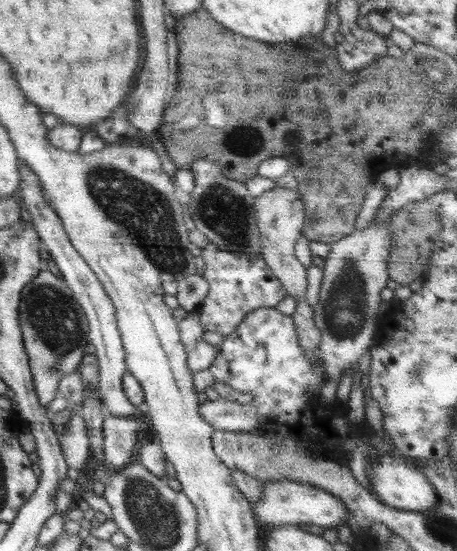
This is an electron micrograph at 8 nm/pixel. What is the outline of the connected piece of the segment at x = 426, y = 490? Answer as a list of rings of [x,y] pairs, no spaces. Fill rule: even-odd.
[[[386,453],[383,454],[383,457],[380,455],[379,458],[381,461],[379,460],[379,463],[375,461],[373,468],[369,466],[368,474],[370,478],[373,478],[373,485],[371,485],[373,493],[377,494],[384,505],[394,507],[397,510],[413,511],[413,513],[435,511],[435,505],[439,503],[439,496],[437,496],[435,488],[431,486],[431,481],[416,467],[415,462],[408,461],[405,465],[403,459],[391,459]]]

